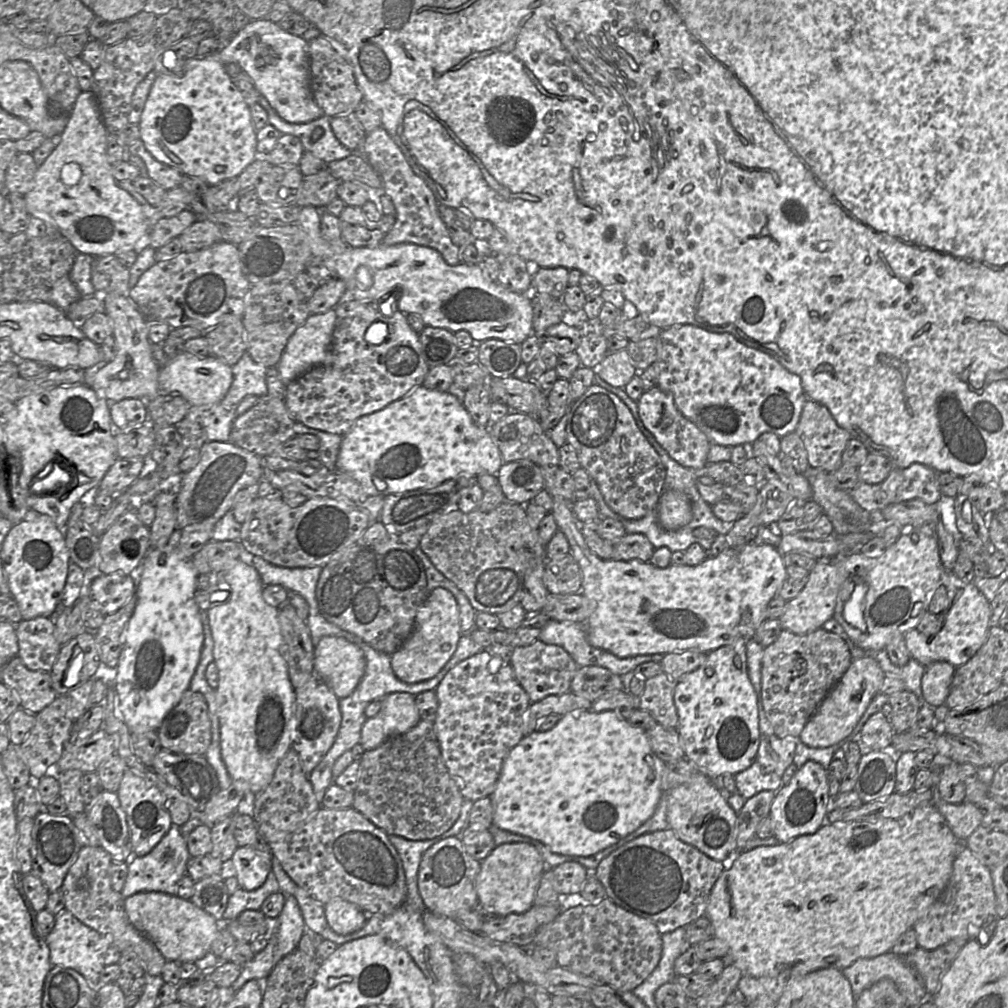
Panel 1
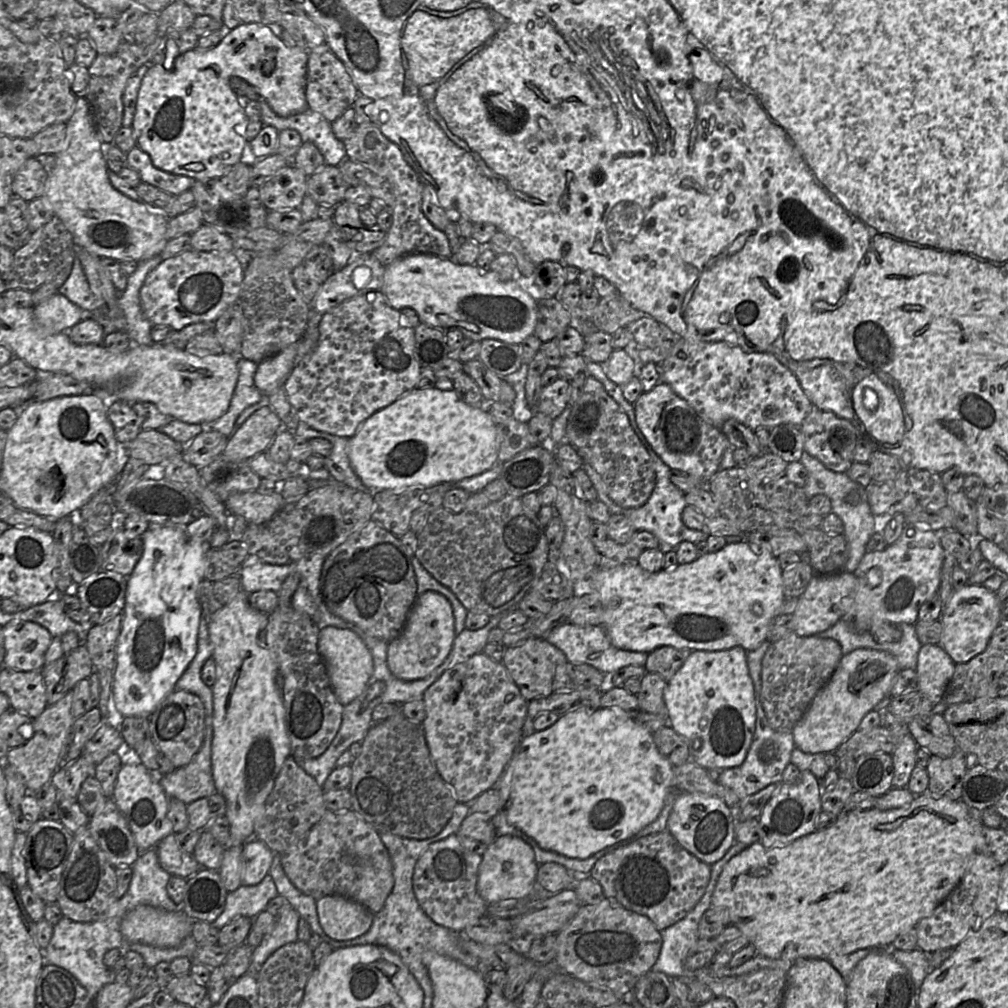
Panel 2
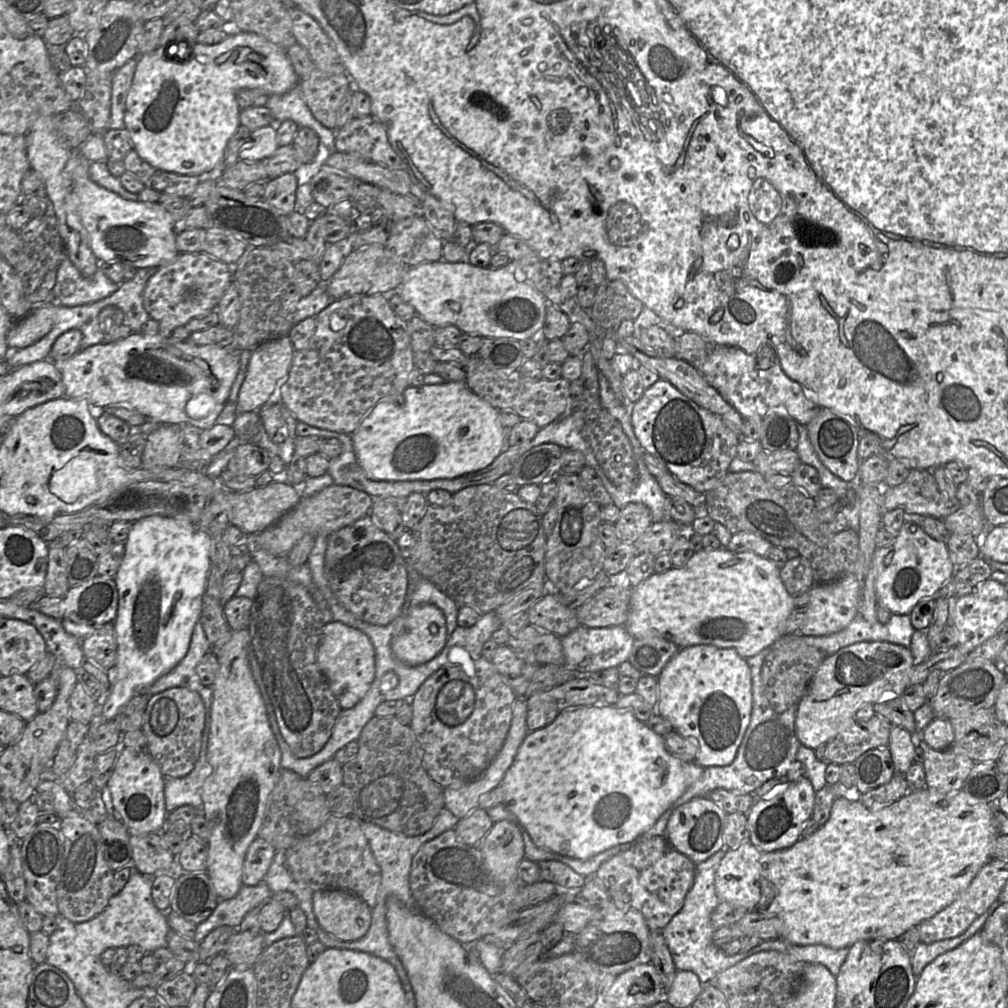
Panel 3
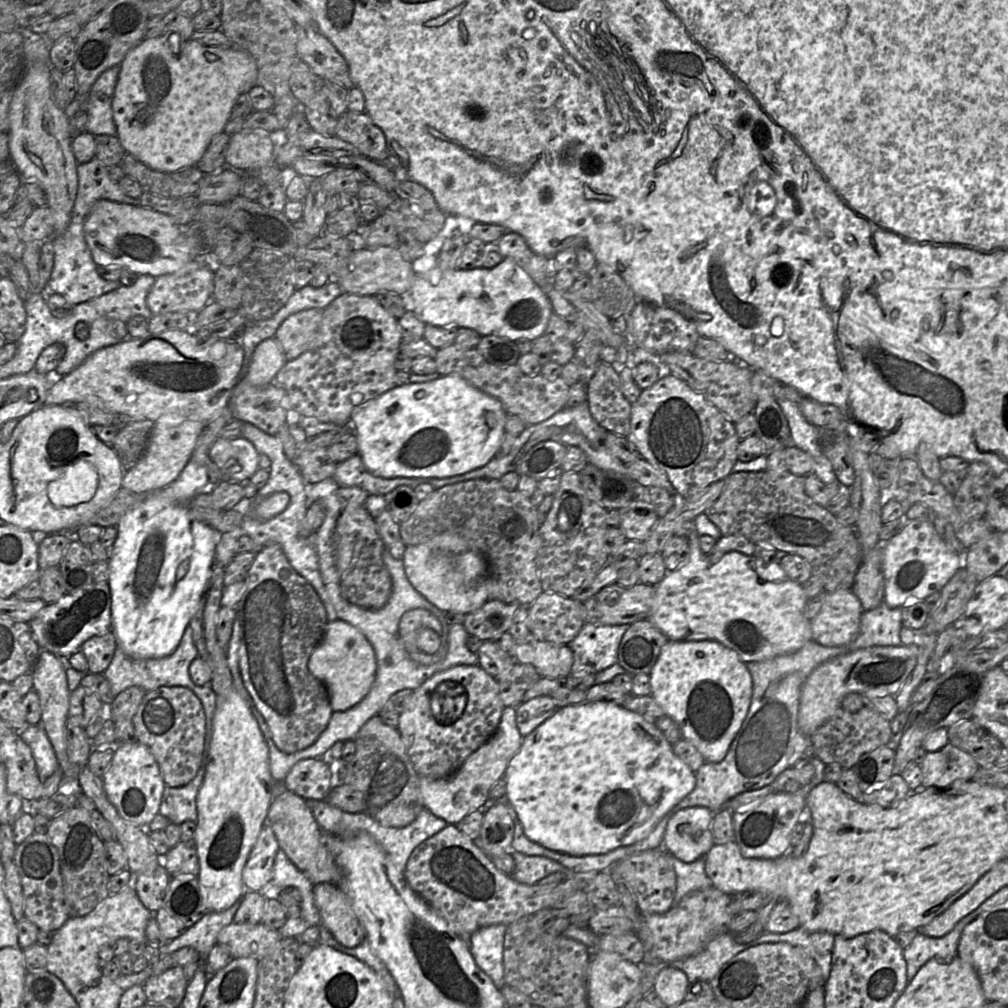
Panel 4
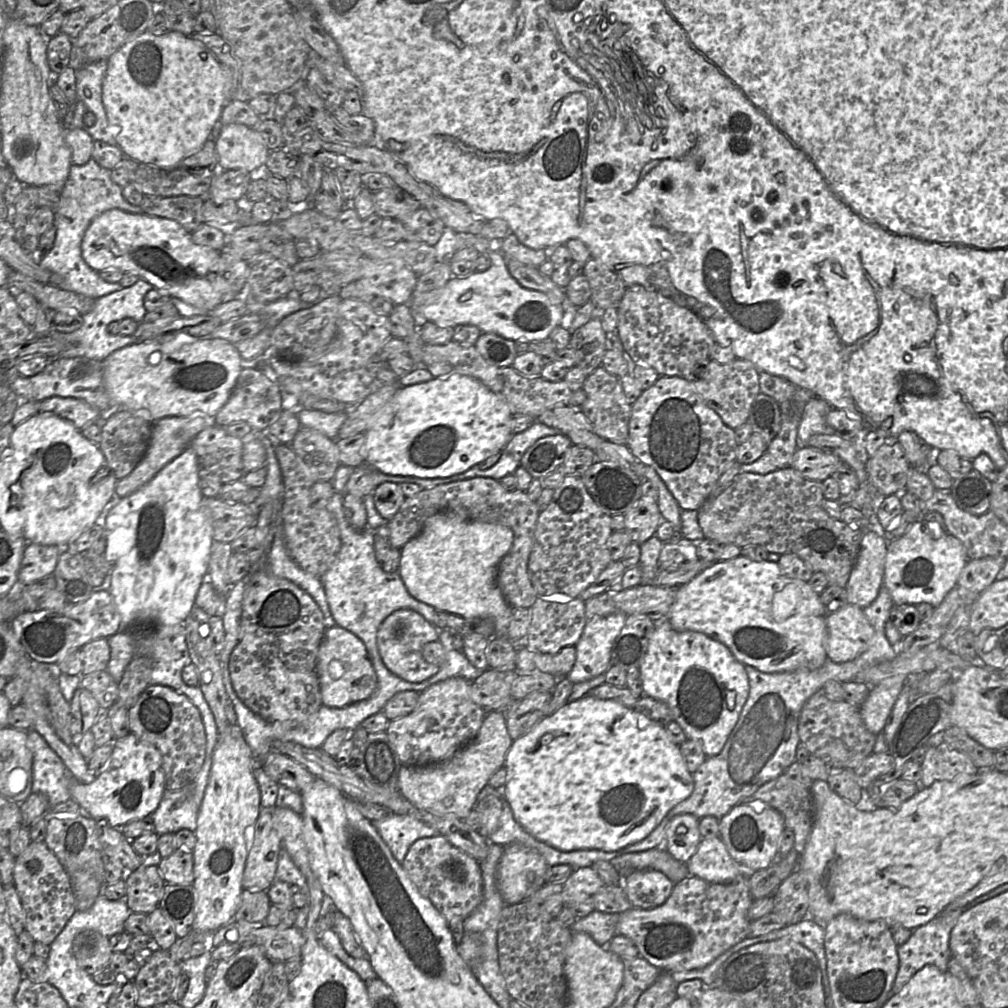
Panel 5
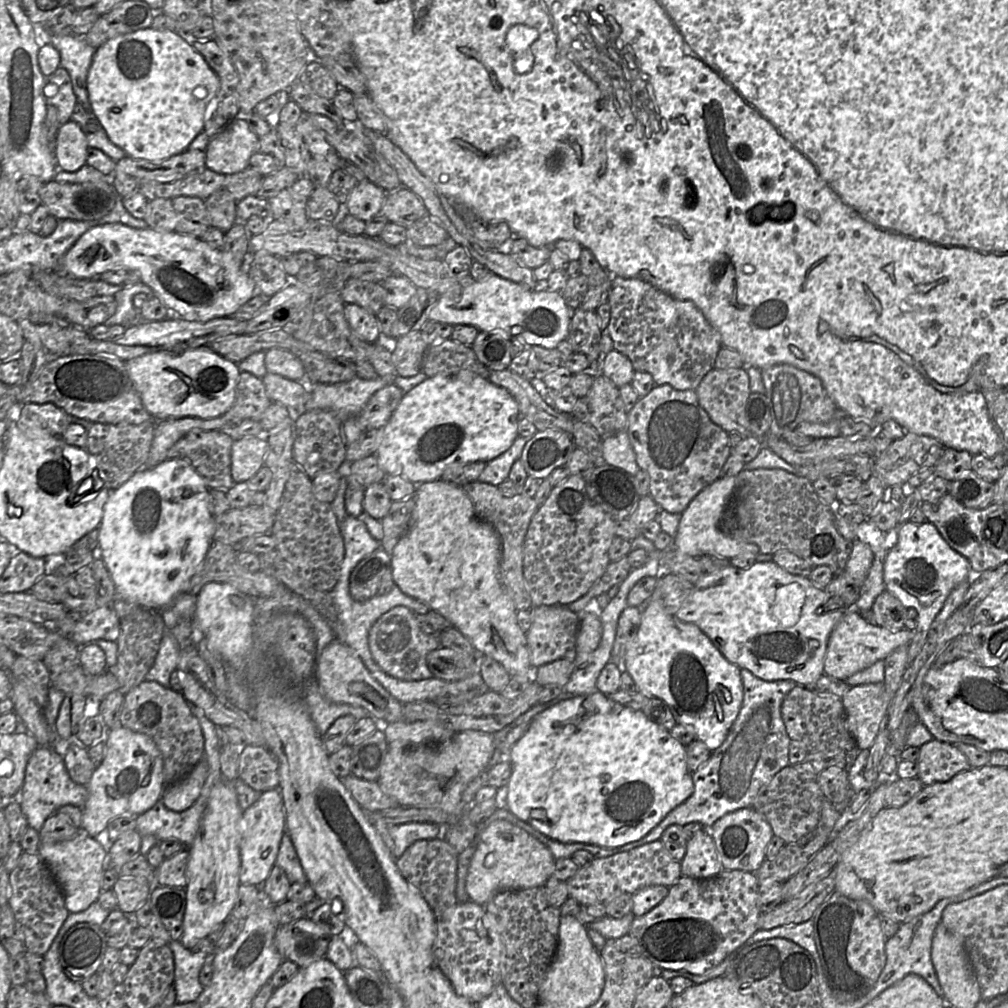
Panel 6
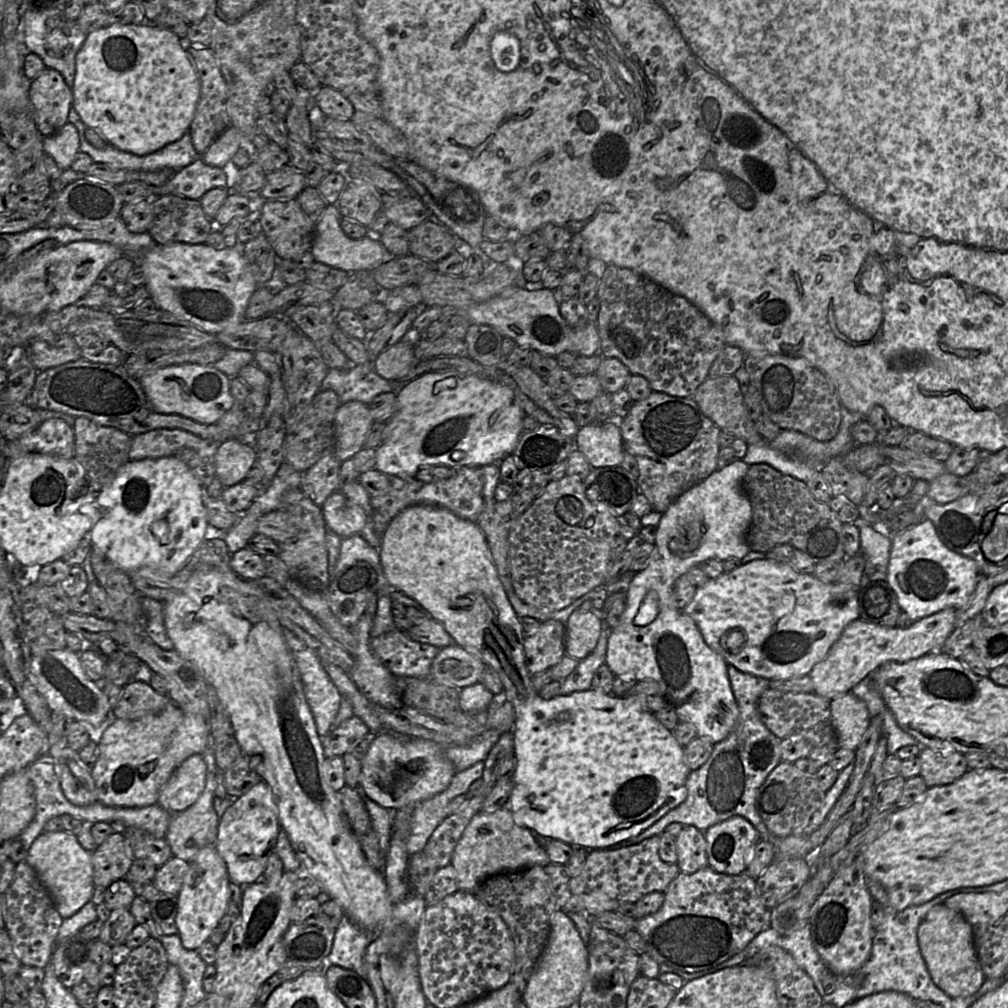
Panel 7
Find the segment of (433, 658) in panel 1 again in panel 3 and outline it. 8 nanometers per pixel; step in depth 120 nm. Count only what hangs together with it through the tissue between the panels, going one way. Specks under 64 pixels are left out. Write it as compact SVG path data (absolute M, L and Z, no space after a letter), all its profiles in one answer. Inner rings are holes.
M432 604L408 606L401 631L393 638L393 655L401 662L417 666L424 664L444 648L448 639L446 619Z

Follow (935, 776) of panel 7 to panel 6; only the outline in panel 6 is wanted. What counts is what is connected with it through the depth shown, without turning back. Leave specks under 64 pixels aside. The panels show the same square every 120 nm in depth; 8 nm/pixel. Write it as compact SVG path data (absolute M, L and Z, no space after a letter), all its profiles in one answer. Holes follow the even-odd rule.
M932 739L920 747L918 778L924 786L947 782L971 765L955 744Z

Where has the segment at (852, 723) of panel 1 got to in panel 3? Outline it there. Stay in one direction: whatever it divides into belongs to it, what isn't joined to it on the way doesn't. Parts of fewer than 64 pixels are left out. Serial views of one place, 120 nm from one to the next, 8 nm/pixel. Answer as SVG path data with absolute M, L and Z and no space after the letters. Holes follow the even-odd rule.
M859 642L827 656L797 704L795 733L802 746L815 749L825 745L837 735L843 722L855 718L856 712L863 704L875 704L887 700L891 695L901 696L908 687L909 671L913 665L914 658L910 648L889 642Z

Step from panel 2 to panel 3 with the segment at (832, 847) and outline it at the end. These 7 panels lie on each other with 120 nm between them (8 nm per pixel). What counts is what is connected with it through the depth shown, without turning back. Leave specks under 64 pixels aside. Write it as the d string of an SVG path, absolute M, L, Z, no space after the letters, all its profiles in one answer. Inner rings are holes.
M924 788L908 792L891 805L881 808L867 808L861 802L846 797L837 798L832 805L830 817L816 832L806 838L800 838L794 845L781 850L765 852L750 842L729 849L722 858L715 874L715 889L720 901L726 901L744 907L748 912L761 912L765 916L774 916L782 922L782 935L791 944L820 944L834 949L849 948L861 940L892 940L912 926L923 921L950 905L970 884L972 879L993 855L996 838L999 835L993 825L992 810L996 803L983 802L962 789L957 792L943 793Z

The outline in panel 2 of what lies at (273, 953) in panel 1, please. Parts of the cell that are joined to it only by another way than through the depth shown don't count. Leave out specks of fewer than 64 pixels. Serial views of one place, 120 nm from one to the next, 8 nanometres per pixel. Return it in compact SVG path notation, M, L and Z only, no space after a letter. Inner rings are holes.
M293 907L283 910L276 919L274 929L263 936L261 943L253 948L252 961L247 973L258 975L258 971L268 957L280 947L298 941L300 915Z

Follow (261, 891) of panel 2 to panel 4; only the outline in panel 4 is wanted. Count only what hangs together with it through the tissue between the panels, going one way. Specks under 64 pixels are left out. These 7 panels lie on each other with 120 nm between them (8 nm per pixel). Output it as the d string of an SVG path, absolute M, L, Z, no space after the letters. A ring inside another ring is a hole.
M238 899L230 908L223 911L209 911L181 936L159 947L160 959L183 947L191 947L199 953L202 962L207 962L207 955L217 944L219 932L233 922L240 901L241 899Z

